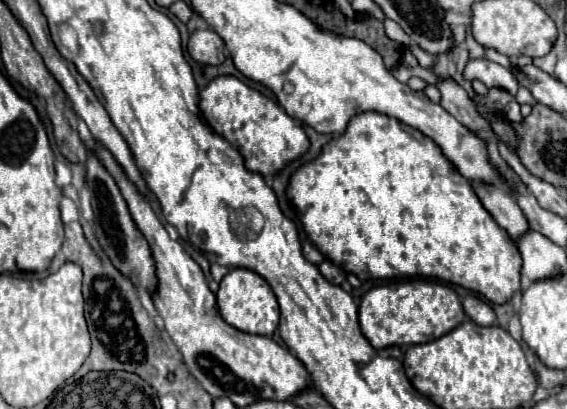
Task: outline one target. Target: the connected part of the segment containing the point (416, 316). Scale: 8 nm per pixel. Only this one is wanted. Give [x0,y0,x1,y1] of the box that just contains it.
[359,279,467,349]

